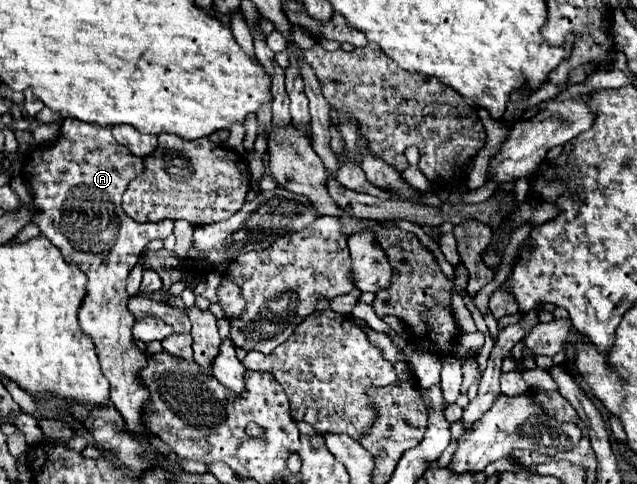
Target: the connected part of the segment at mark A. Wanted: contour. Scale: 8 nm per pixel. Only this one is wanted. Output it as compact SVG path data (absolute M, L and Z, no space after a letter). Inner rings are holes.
M66 118L62 122L60 136L54 144L50 146L40 146L32 152L28 158L24 172L30 180L32 188L32 202L34 202L34 212L32 212L32 222L40 228L40 232L62 252L64 260L76 268L80 268L86 278L88 278L88 294L86 300L82 302L82 308L78 312L80 328L84 334L88 334L96 346L96 354L102 366L102 374L110 380L110 396L114 408L122 414L124 424L130 434L136 436L136 440L150 442L152 434L148 432L144 414L148 412L150 406L150 392L140 380L140 370L148 364L146 354L136 346L134 336L132 336L132 326L136 318L128 312L126 308L126 276L128 272L136 266L140 252L144 246L154 240L154 238L168 238L174 230L174 220L162 220L162 222L134 222L126 212L122 212L122 192L126 190L126 184L142 174L144 160L140 156L134 156L126 146L118 144L112 136L110 126L98 126L98 124L86 124L82 120Z

